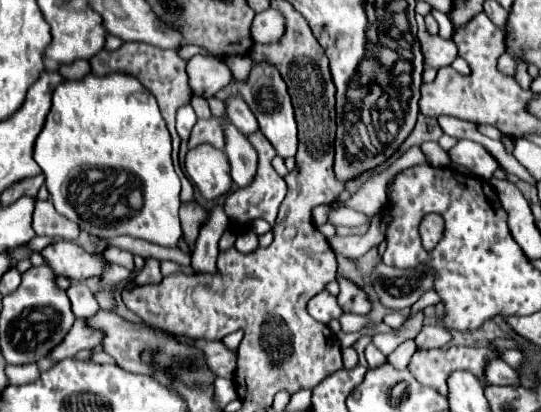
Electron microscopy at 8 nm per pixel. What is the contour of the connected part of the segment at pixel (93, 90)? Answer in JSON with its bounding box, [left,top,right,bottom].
[35,74,183,248]

